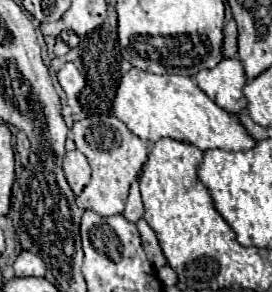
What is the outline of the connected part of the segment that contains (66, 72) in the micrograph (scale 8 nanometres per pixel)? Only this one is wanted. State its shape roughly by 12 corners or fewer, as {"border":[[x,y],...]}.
{"border":[[64,63],[58,73],[68,99],[78,97],[84,75],[74,63]]}

